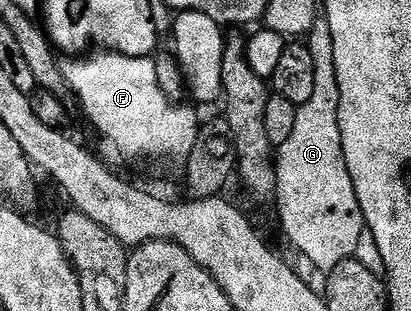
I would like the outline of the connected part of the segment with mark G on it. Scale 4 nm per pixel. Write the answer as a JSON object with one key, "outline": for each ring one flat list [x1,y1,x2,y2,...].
{"outline":[[318,17,313,28,309,30,307,46,311,53,311,61,315,61,315,89,311,92,311,101,302,103,297,108,295,133,291,133,291,137,287,137,287,141,283,141,283,145,276,148,277,193,275,196,275,204,277,203,277,215,281,218,281,227,285,230,286,237,293,242,294,249,299,254,306,255,322,273,328,273,341,266,343,261,354,258,360,234,366,231,367,228,365,218,361,212,361,206,359,205,359,197,355,197,355,185,351,181,351,173,347,169,347,161,343,157,343,137,339,133,339,85,337,84,337,74,335,73,335,41,331,41,331,25,325,18]]}

